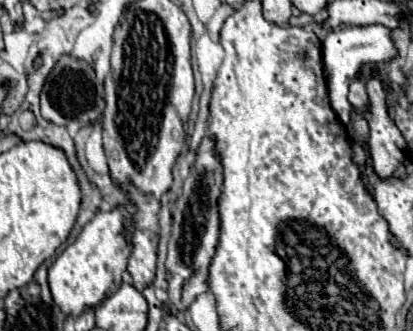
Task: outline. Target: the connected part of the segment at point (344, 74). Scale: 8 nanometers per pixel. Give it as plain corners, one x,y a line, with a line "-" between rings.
381,24
359,26
359,28
349,28
349,30
327,34
327,38
323,40
323,66
325,66
331,106
343,124
351,122
353,106
347,100
347,92
349,92
349,84
357,76
361,64
365,64
365,62
375,62
375,64
389,62
395,56
397,56
397,48
395,48
395,42
391,38
391,30
387,26
381,26

